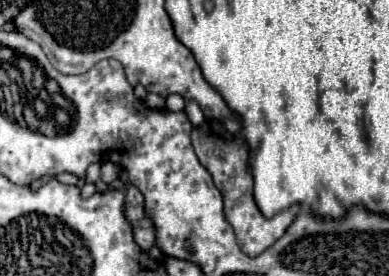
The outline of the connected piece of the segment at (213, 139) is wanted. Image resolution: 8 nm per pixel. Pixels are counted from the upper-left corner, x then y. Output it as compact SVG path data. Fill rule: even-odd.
M205 120L201 126L195 126L191 132L191 144L195 148L195 154L199 156L199 162L211 172L215 186L223 192L225 196L225 214L227 222L233 226L237 242L241 250L247 256L259 256L265 248L269 248L285 230L291 226L293 218L297 216L297 210L301 208L299 204L293 204L291 208L275 214L273 218L265 218L261 210L257 208L253 200L253 176L249 174L247 160L249 160L249 146L247 142L239 136L233 136L227 132L227 128L219 120Z

